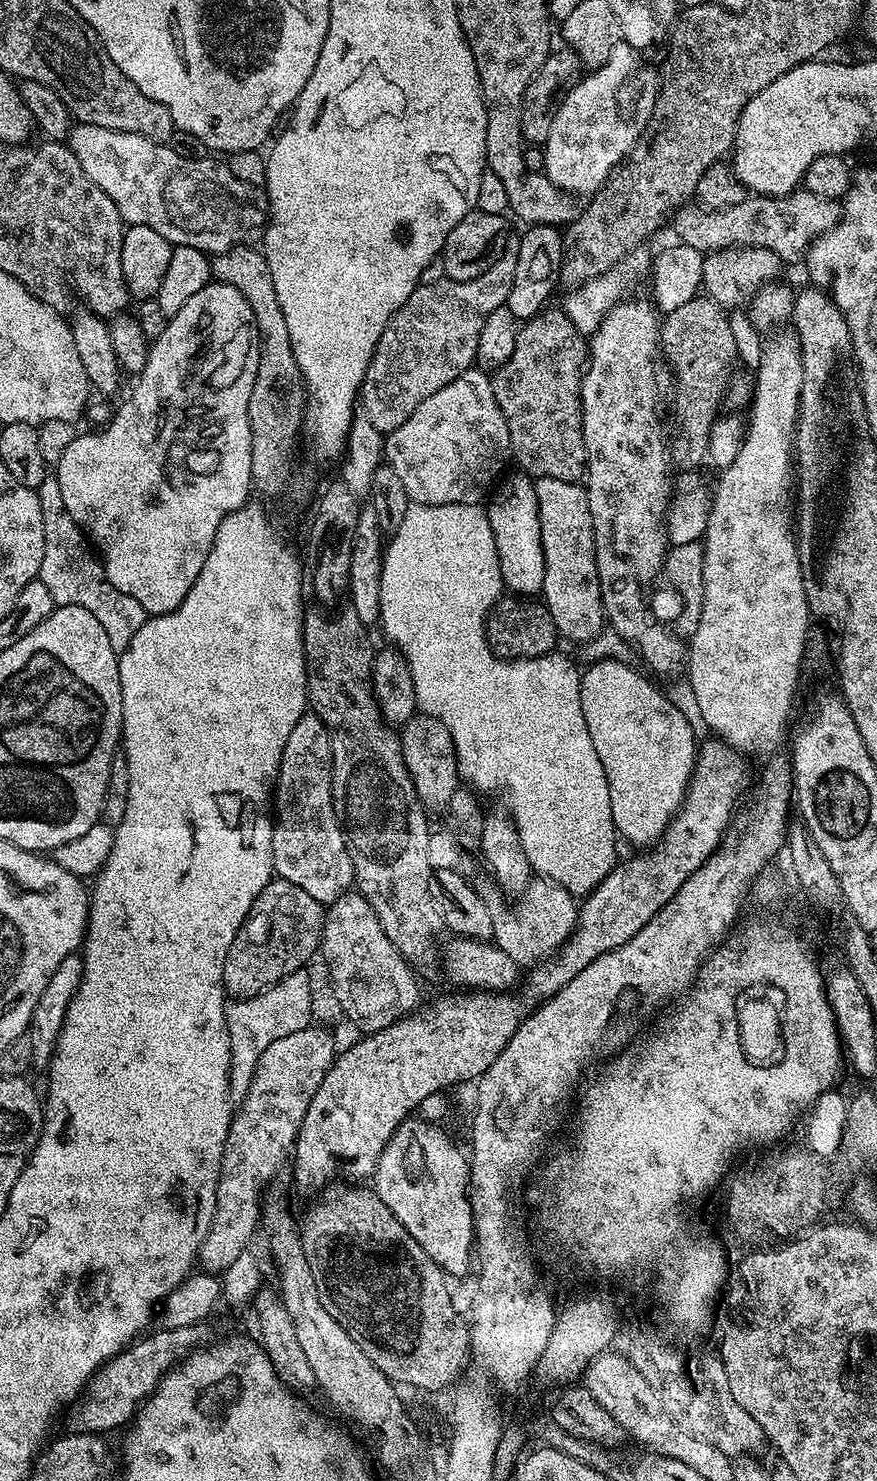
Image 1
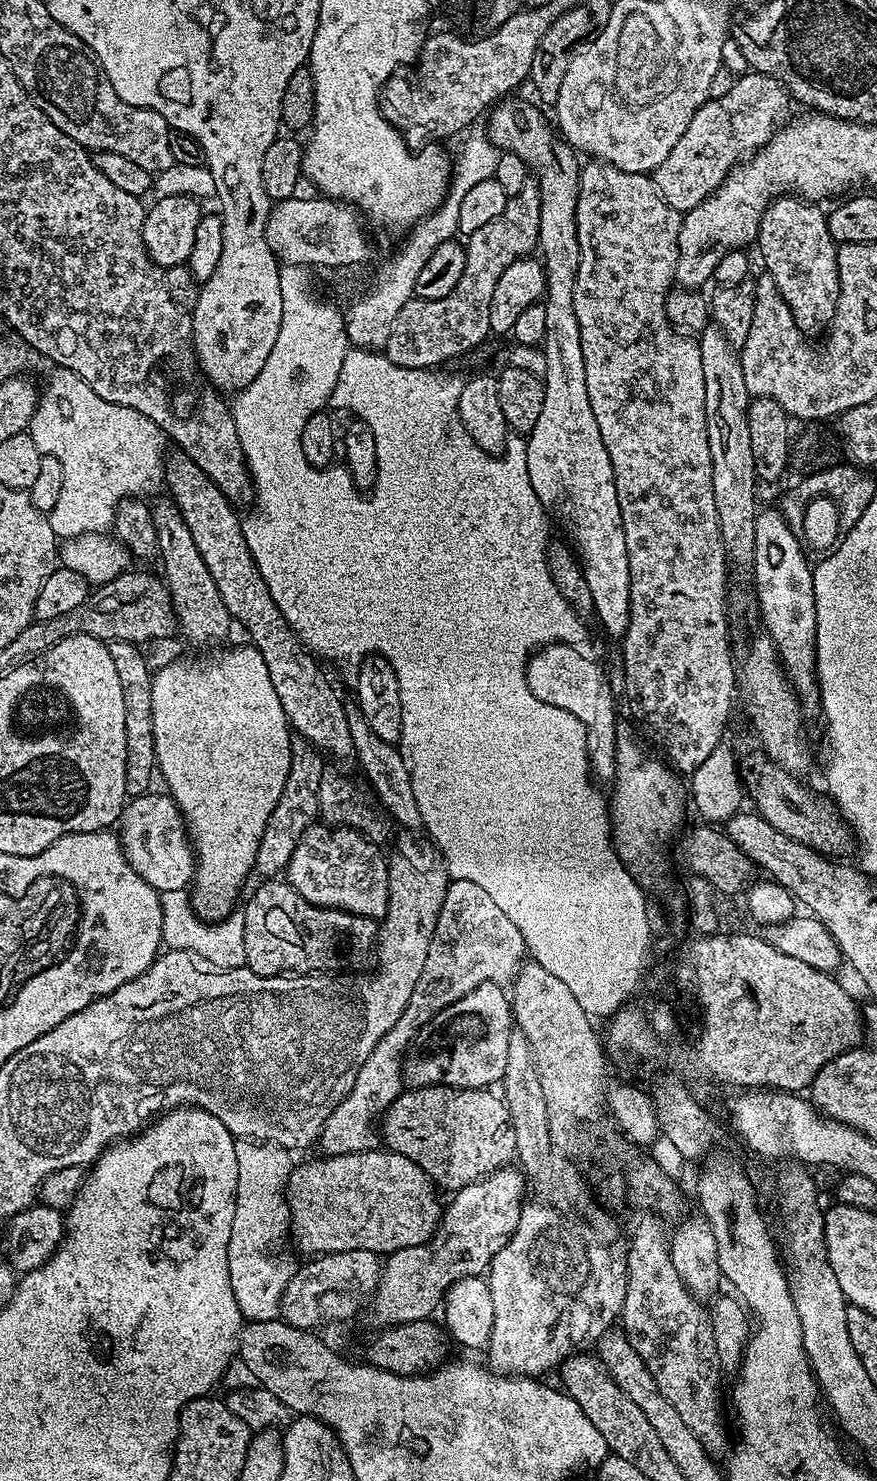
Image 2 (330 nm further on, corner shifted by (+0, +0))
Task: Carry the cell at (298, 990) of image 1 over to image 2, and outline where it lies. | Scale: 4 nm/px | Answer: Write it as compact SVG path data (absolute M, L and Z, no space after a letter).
M243 1138L236 1140L238 1182L228 1247L228 1277L234 1298L249 1322L277 1319L276 1307L279 1309L285 1299L290 1272L272 1253L272 1244L278 1243L290 1232L292 1215L286 1193L294 1167L292 1156L289 1149L274 1144Z

